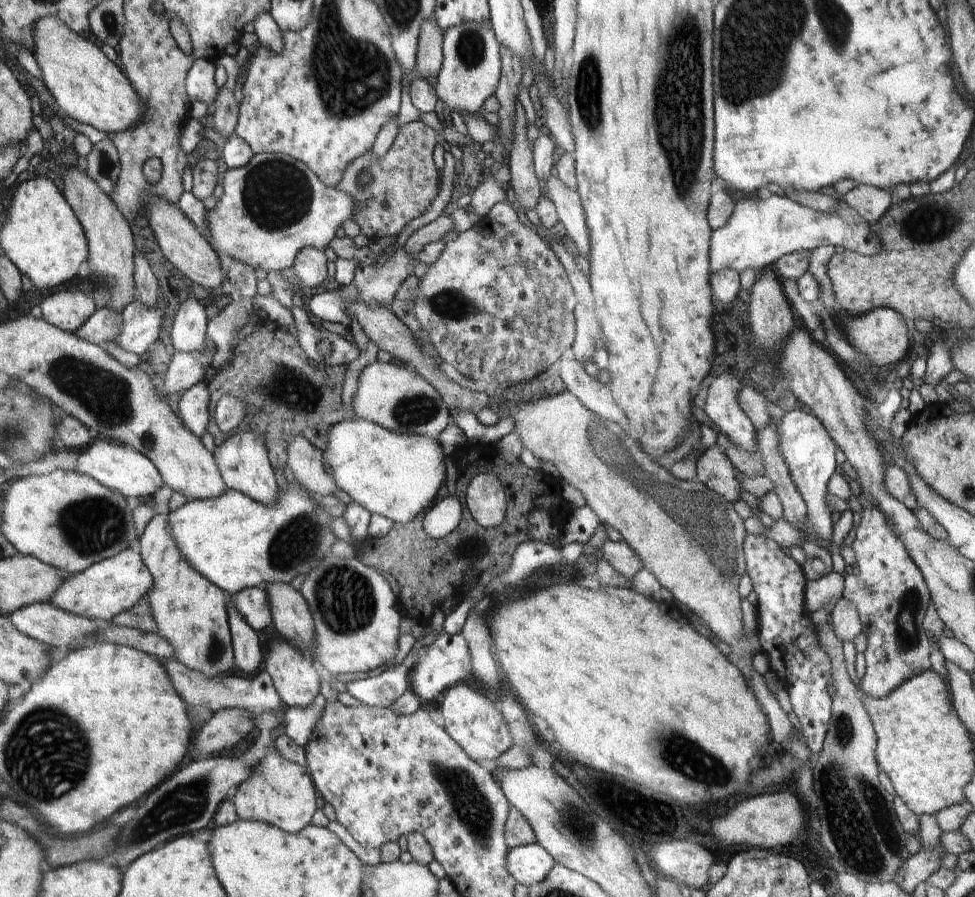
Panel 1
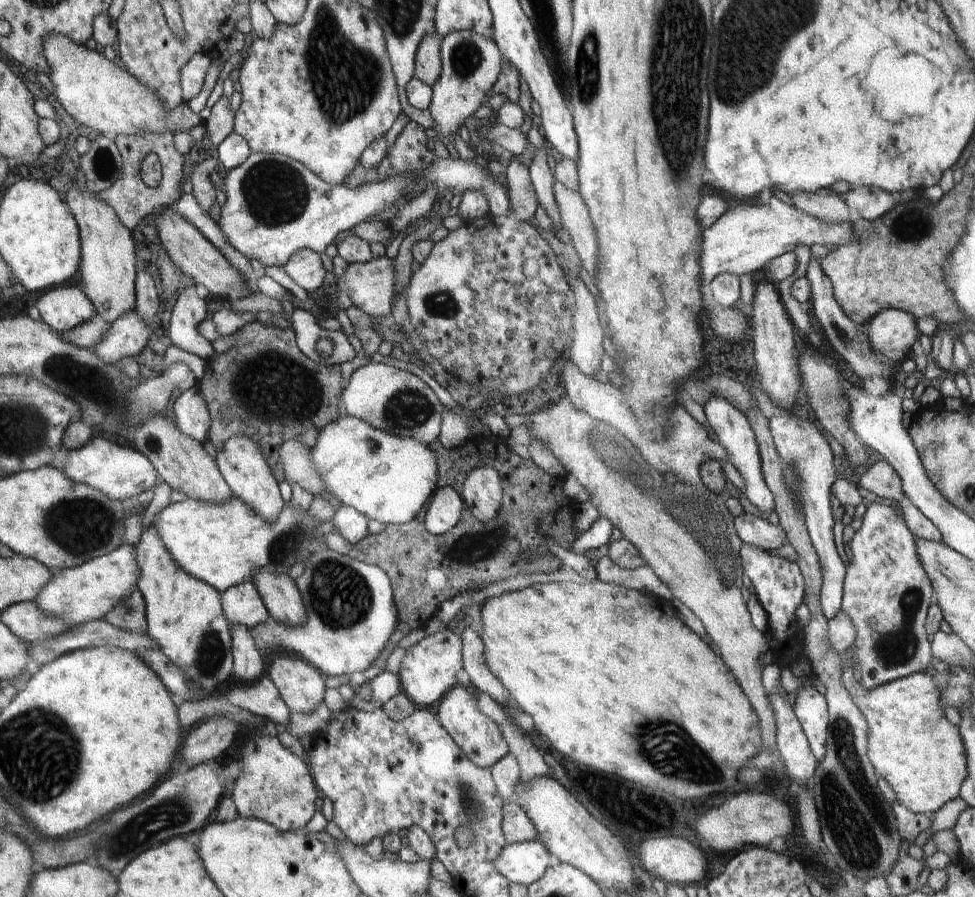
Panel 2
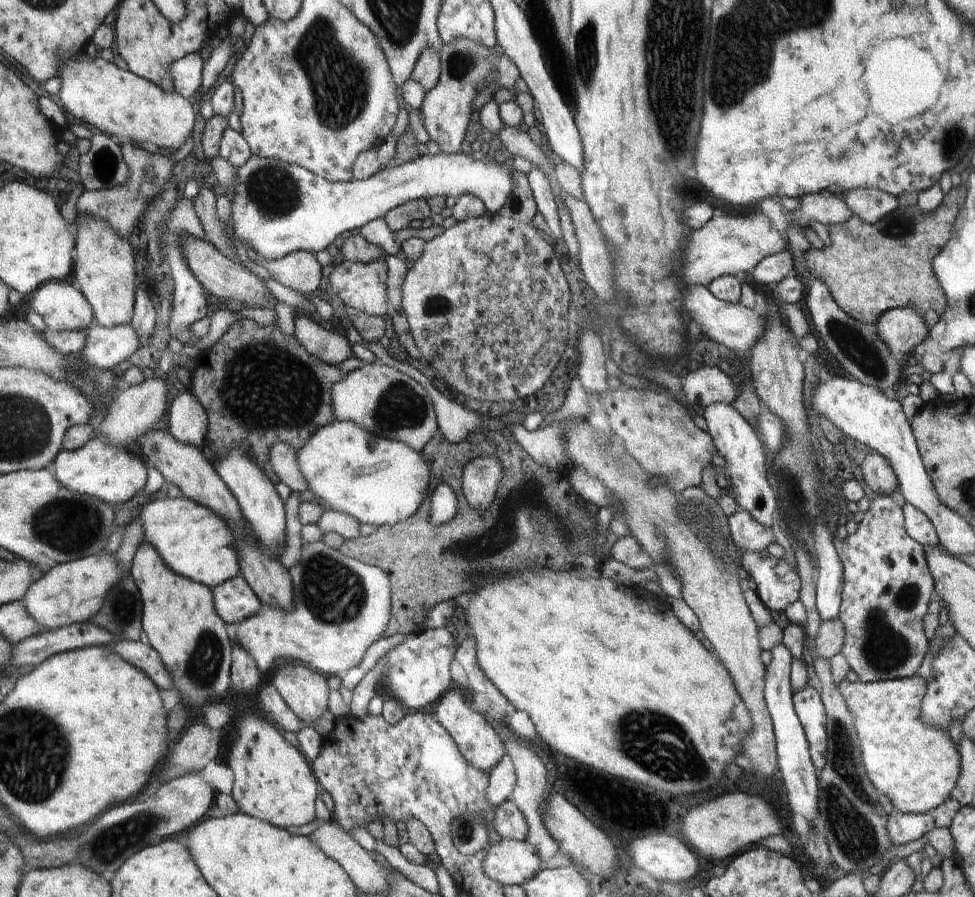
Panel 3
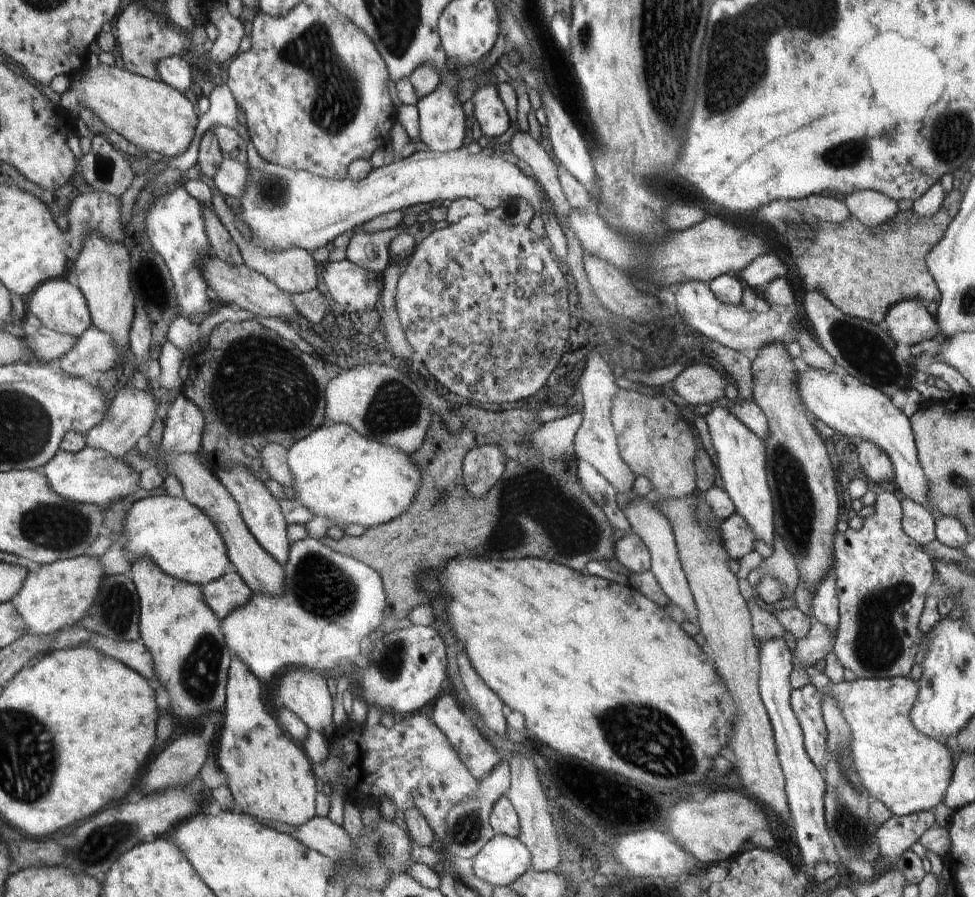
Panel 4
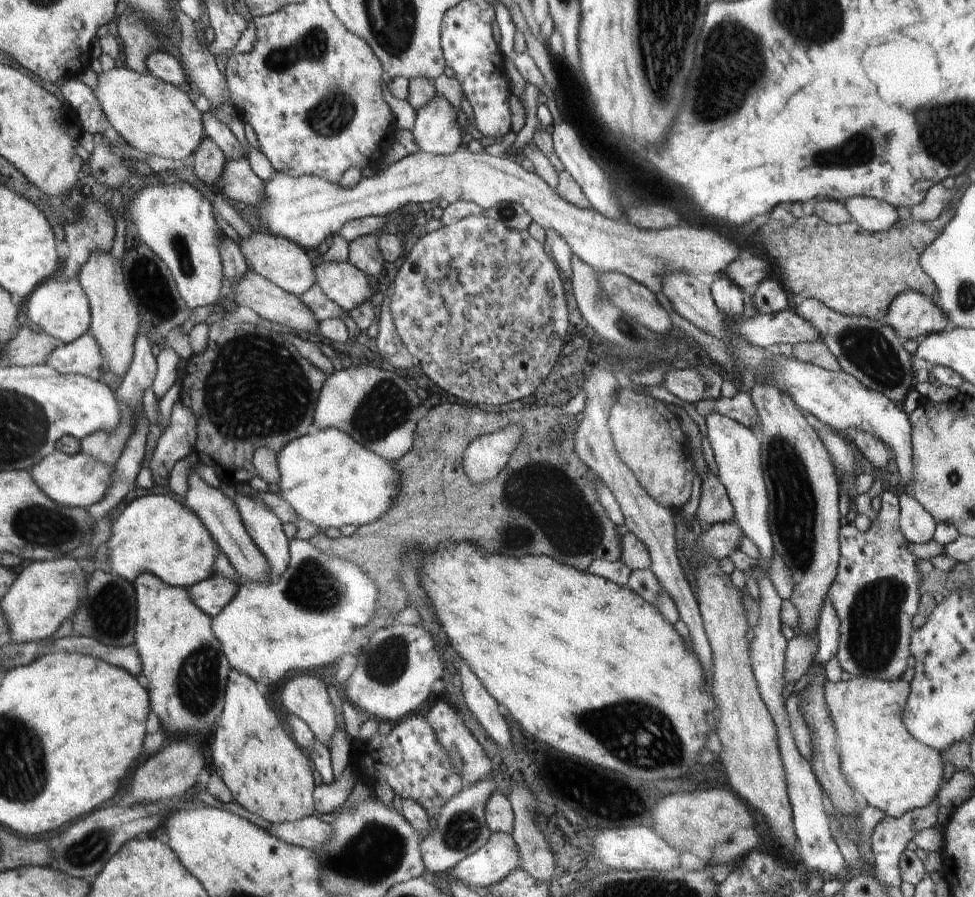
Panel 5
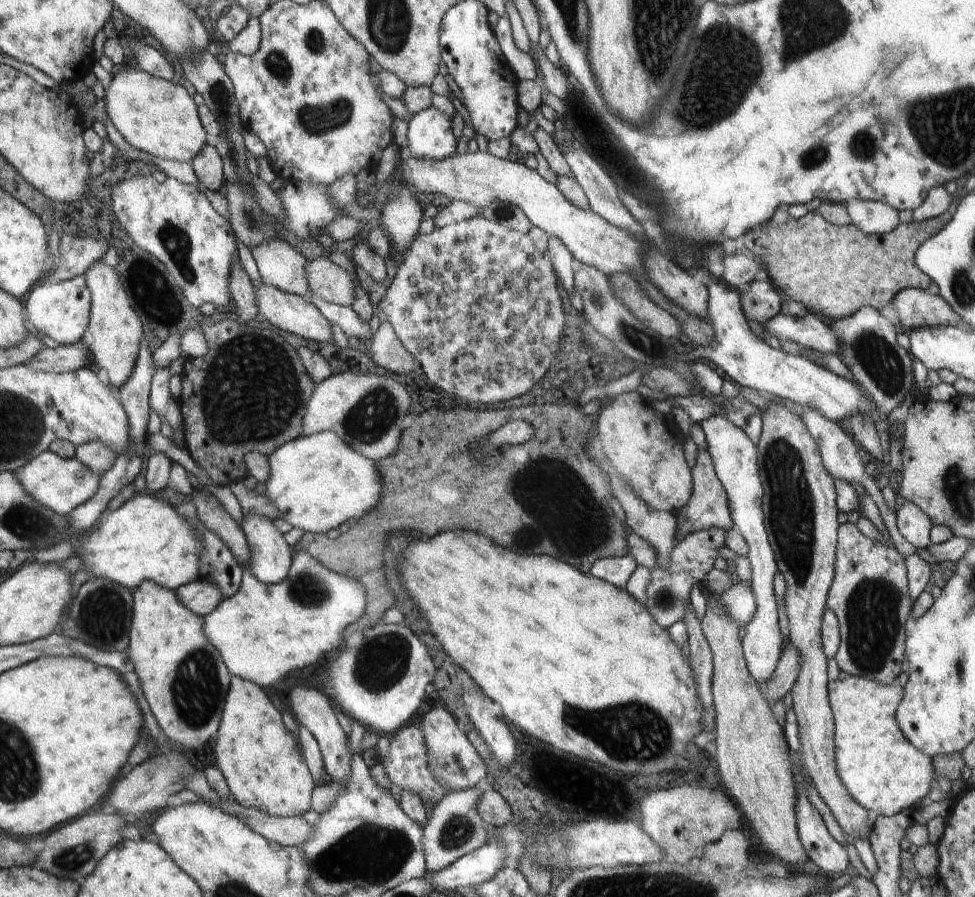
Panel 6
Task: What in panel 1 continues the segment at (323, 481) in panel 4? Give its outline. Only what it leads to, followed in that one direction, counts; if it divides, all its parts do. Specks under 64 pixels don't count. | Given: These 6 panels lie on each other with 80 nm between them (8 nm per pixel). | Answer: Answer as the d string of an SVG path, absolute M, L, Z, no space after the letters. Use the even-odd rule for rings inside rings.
M360 417L335 424L327 434L323 459L336 484L371 514L406 524L430 508L446 482L445 452L438 440L398 434Z

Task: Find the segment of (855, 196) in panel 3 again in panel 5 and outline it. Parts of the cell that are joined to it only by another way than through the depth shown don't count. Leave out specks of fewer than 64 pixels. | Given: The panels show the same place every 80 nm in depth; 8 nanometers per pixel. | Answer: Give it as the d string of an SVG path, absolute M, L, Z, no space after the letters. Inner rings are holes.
M855 196L842 202L856 224L870 232L888 230L898 219L897 208L869 196Z

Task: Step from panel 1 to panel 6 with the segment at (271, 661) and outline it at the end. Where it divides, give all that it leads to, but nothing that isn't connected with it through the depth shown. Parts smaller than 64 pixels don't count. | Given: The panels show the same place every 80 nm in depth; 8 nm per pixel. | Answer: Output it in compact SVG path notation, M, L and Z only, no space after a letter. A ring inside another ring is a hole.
M296 686L290 690L290 706L292 714L300 725L304 725L316 739L321 750L325 771L333 779L341 779L351 774L352 756L346 746L346 734L342 731L330 700L322 690L306 686Z

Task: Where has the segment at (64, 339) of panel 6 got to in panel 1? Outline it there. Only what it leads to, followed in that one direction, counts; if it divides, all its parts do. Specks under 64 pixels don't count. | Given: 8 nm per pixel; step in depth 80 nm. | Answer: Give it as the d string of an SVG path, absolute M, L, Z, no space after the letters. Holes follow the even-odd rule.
M80 290L56 292L39 305L45 321L71 333L75 333L98 309L96 299Z

